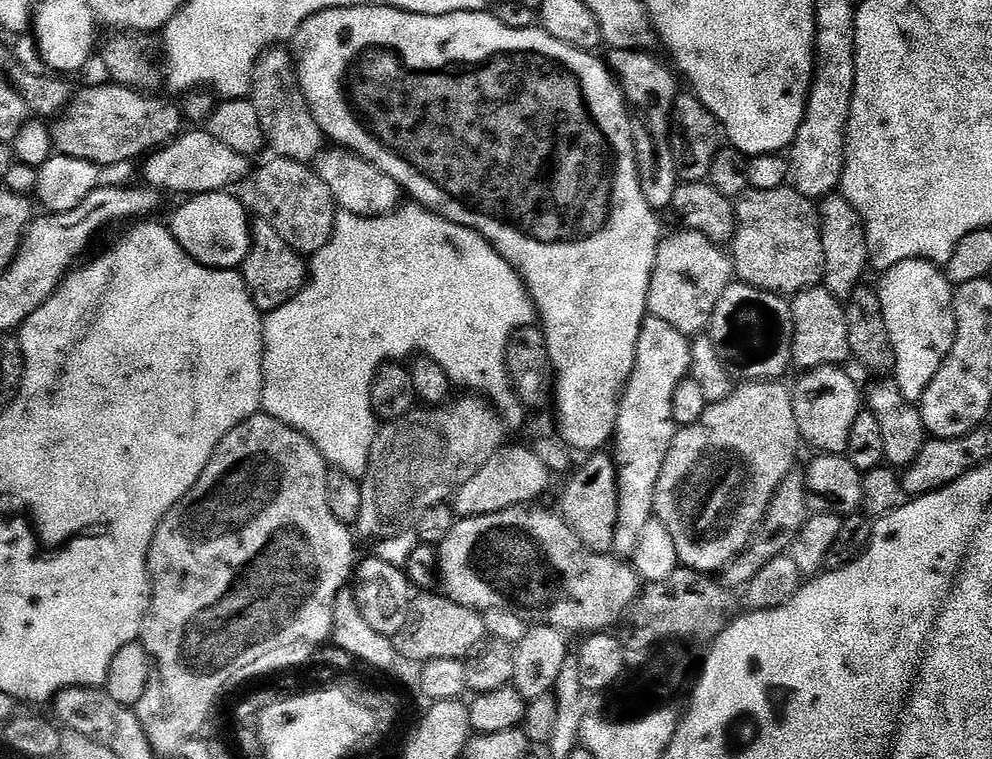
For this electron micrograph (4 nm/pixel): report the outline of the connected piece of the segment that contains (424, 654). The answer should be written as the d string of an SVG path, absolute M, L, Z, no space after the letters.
M424 590L413 595L406 623L402 630L398 630L394 643L401 661L413 660L416 666L423 666L432 660L464 660L471 657L485 643L483 640L487 636L484 617L476 609L462 606L439 591Z

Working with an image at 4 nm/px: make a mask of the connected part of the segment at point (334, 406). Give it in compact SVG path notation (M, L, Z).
M415 202L406 204L379 216L359 216L353 212L337 211L334 234L330 242L326 242L326 246L322 246L322 250L318 250L311 257L310 275L304 287L291 300L287 300L279 308L271 309L264 322L263 411L278 422L310 438L335 471L345 472L355 478L363 477L367 472L368 462L372 458L372 443L376 441L378 421L372 413L372 384L376 380L376 373L389 362L407 361L407 356L412 356L415 352L425 352L428 355L425 357L431 363L440 364L453 385L460 387L461 384L464 388L473 388L476 391L473 393L487 398L509 429L518 427L526 415L526 409L508 378L508 346L512 342L512 337L517 330L529 327L538 316L537 307L524 277L520 275L512 261L502 255L479 232L475 232L472 228L463 228L453 220L446 220L422 204Z

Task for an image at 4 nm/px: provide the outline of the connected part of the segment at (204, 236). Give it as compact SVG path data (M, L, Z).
M228 190L219 192L202 192L193 195L172 216L170 231L174 239L190 254L207 268L239 269L252 245L252 225L250 215L244 204Z

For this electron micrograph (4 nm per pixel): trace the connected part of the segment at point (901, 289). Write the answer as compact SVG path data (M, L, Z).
M900 260L879 279L880 305L892 343L894 379L905 398L910 403L919 405L922 394L926 392L926 386L930 384L934 374L938 374L942 362L952 352L952 343L956 337L956 311L952 305L954 288L948 283L947 275L930 260Z

